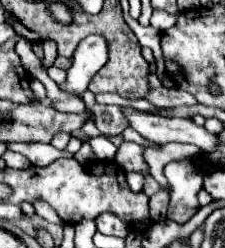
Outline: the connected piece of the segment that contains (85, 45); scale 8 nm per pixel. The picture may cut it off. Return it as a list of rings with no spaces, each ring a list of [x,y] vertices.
[[[101,35],[85,37],[75,49],[73,65],[67,71],[67,81],[59,87],[71,95],[83,95],[89,87],[91,77],[107,63],[107,59],[107,39],[103,39]]]

